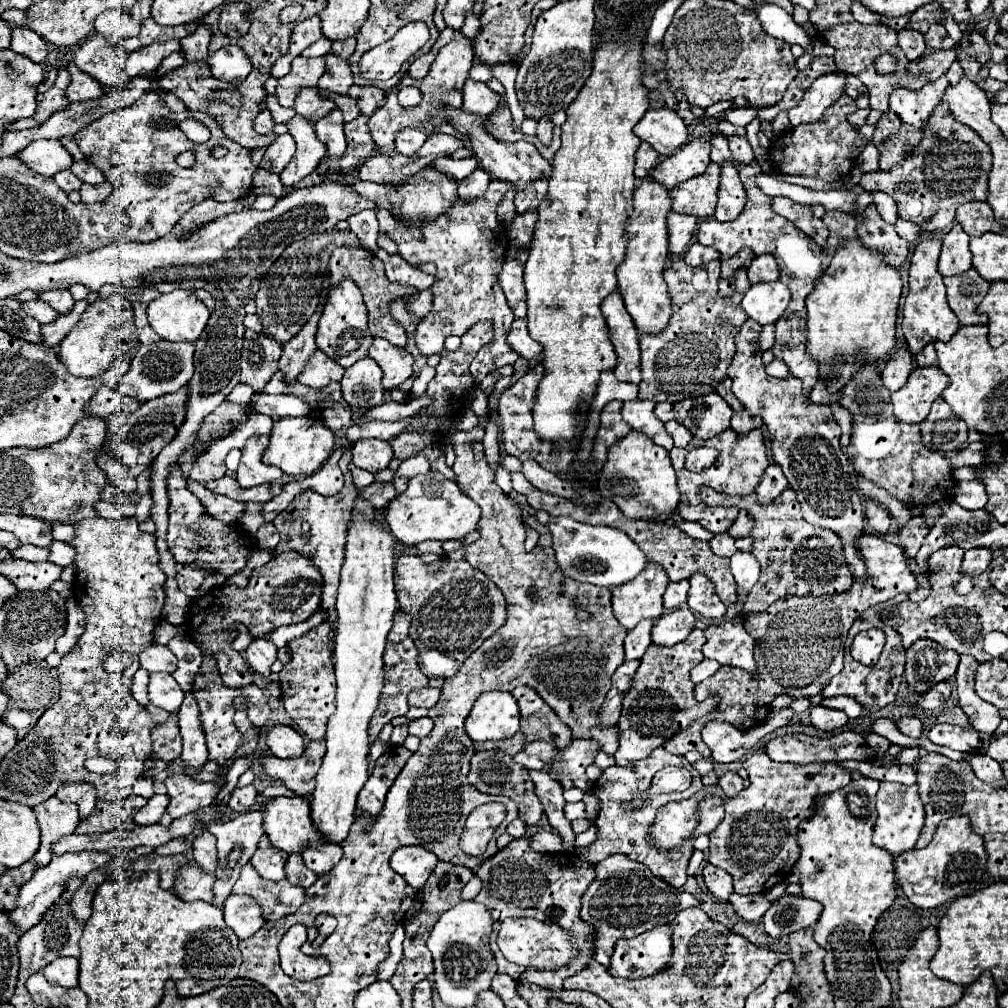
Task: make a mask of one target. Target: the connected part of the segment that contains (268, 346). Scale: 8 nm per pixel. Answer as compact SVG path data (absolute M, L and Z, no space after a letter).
M246 329L244 333L244 347L240 357L240 381L254 387L256 393L270 381L274 371L278 371L278 357L282 345L264 337L264 333L256 333Z

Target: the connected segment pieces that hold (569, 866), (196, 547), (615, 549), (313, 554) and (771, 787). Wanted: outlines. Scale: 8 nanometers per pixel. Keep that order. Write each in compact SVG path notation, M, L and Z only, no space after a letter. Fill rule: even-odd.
M514 839L510 841L504 849L500 849L494 857L484 861L476 875L482 879L482 891L476 895L474 901L482 903L488 907L494 919L494 931L490 937L490 947L492 953L498 961L498 973L510 975L514 981L522 983L536 983L540 987L546 987L550 991L558 991L558 975L548 973L548 971L538 971L532 967L522 967L516 963L510 963L498 949L496 945L496 935L498 927L506 917L512 915L522 915L522 917L534 917L542 923L556 923L564 929L568 929L574 939L578 941L580 947L580 961L586 959L590 963L594 959L594 941L596 941L596 931L592 929L590 923L580 919L578 911L582 905L582 895L586 893L588 885L594 881L594 867L588 861L582 861L574 853L538 853L532 849L530 839Z
M174 463L168 473L168 497L170 497L170 523L168 523L166 545L178 563L182 565L198 563L198 567L208 565L214 571L224 573L226 577L232 575L234 571L244 569L248 555L256 549L252 535L242 531L240 525L222 525L220 521L208 517L200 501L188 491L186 479L182 477L178 463Z
M548 517L548 529L552 533L552 547L556 551L556 561L566 577L576 581L616 587L626 581L632 581L640 573L648 559L642 549L620 529L612 527L594 527L588 523L574 521L572 517Z
M350 449L344 451L344 455L340 457L339 467L344 473L346 485L340 493L332 495L332 497L324 497L312 489L302 491L300 495L296 495L292 499L292 503L274 519L274 525L280 533L280 543L276 545L276 553L280 551L298 551L304 557L310 557L314 561L314 565L320 569L322 577L324 577L324 589L322 589L322 609L328 611L328 619L336 619L336 589L338 589L338 579L340 579L340 567L342 567L342 559L344 559L344 545L346 545L346 529L348 529L348 521L356 503L356 485L352 479L352 473L348 469L350 465ZM302 521L310 523L310 535L306 537L300 529Z
M764 749L754 751L744 767L750 775L750 787L736 797L722 797L726 815L710 835L708 863L728 871L734 879L736 893L766 893L776 883L784 881L792 865L800 857L796 831L800 821L816 811L818 793L832 793L846 787L852 777L840 763L792 765L772 761Z

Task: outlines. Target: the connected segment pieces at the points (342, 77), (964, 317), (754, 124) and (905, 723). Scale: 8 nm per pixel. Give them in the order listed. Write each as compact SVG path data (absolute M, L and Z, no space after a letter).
M328 53L326 55L326 73L320 77L318 87L324 91L346 95L352 85L354 83L352 83L352 73L350 73L348 63L344 59Z
M976 269L968 273L944 277L948 289L948 305L960 319L960 325L978 325L986 323L986 315L978 315L976 307L990 289L990 283L978 275Z
M756 118L756 119L752 120L745 127L746 138L748 139L755 156L768 153L767 149L764 149L759 145L758 132L760 130L760 124L761 124L761 121L758 118Z
M902 717L902 719L896 723L896 727L898 727L900 733L904 733L904 735L908 735L908 737L914 737L914 739L922 737L922 731L924 731L922 721L920 721L918 717Z

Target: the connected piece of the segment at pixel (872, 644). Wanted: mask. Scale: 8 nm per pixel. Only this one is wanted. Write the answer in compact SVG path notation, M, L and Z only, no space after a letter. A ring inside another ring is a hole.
M868 629L854 637L852 643L852 657L864 665L874 665L878 661L878 653L884 647L884 633L880 629ZM868 653L874 653L874 657L868 657Z

